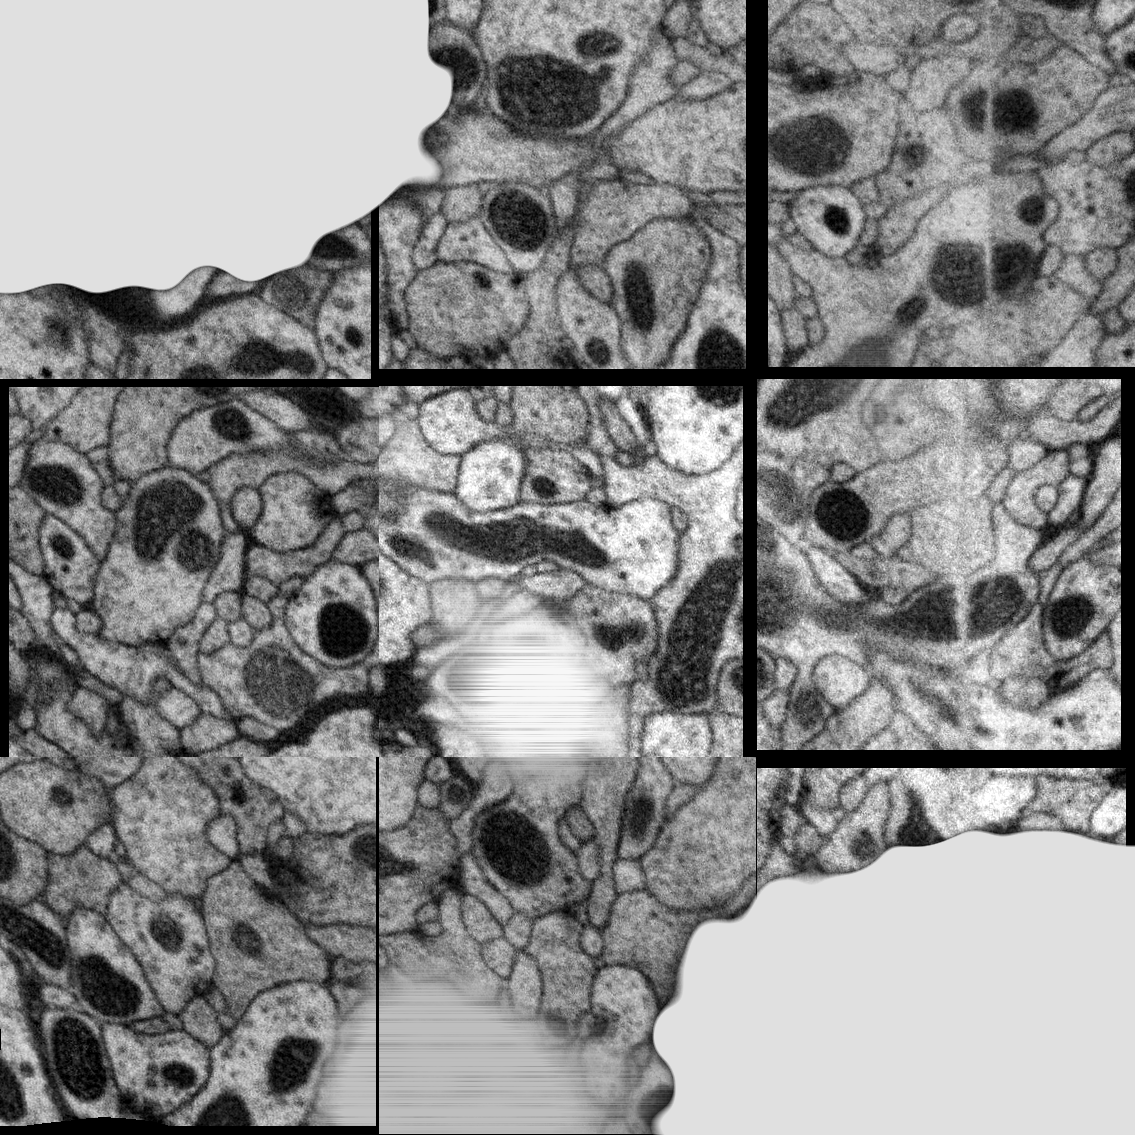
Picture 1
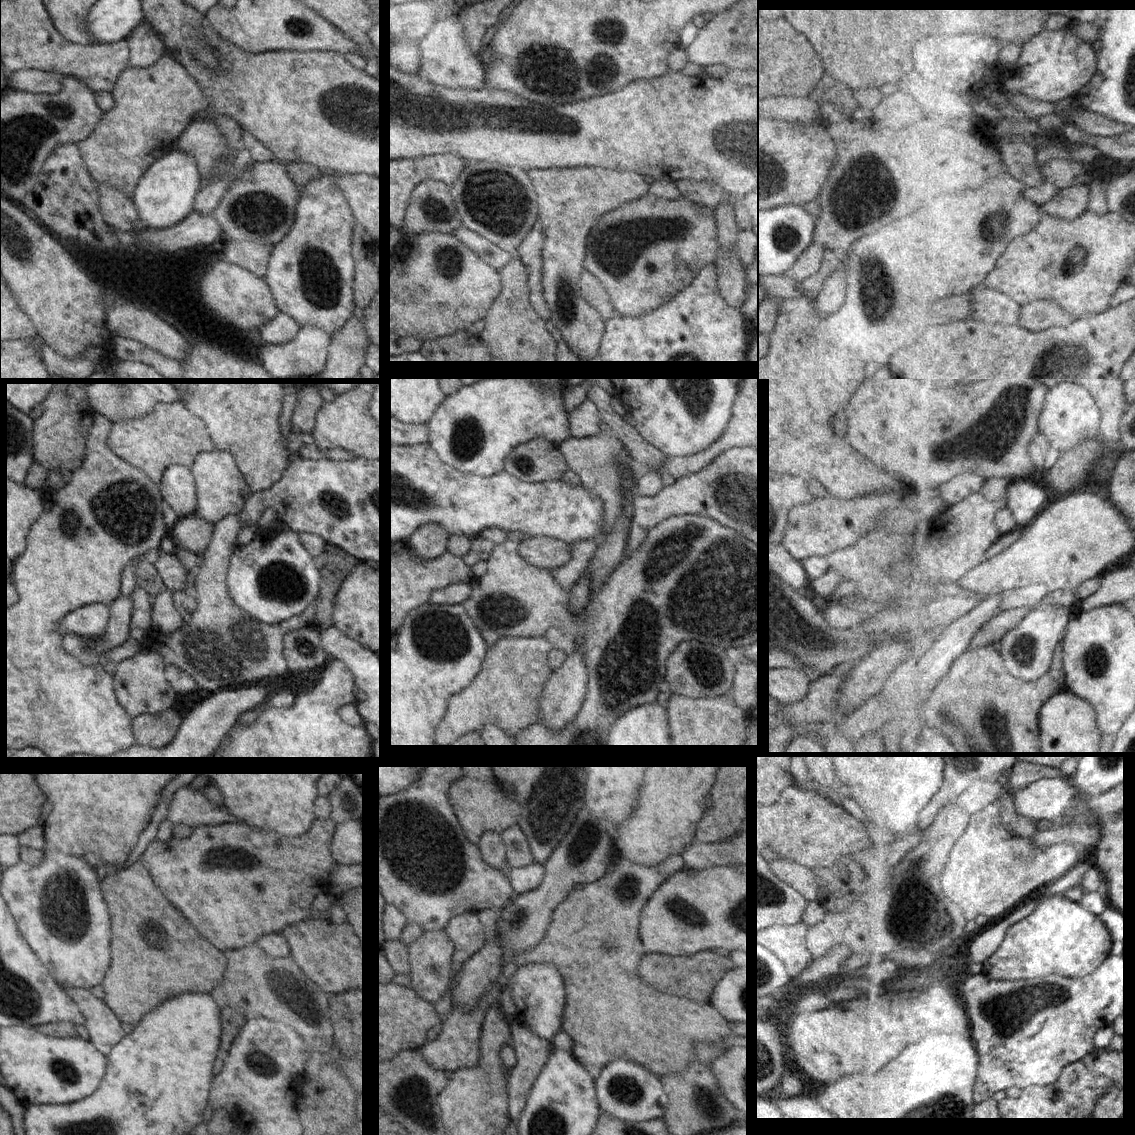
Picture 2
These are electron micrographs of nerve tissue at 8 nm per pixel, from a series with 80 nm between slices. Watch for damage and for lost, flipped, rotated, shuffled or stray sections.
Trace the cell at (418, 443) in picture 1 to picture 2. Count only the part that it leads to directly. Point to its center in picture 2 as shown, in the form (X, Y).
(346, 423)

